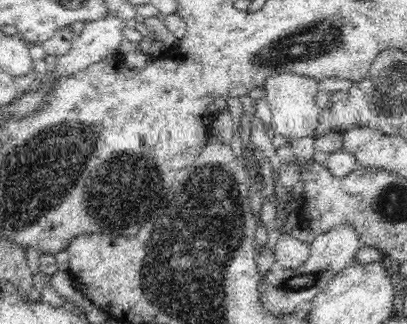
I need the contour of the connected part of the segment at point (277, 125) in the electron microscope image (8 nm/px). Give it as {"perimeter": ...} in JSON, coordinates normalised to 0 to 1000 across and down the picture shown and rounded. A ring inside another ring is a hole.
{"perimeter":[[[717,225],[678,228],[654,241],[649,272],[654,278],[654,315],[668,346],[668,392],[676,417],[700,429],[727,432],[732,426],[762,423],[786,383],[791,346],[774,312],[781,284],[779,253],[764,235],[732,235]]]}

